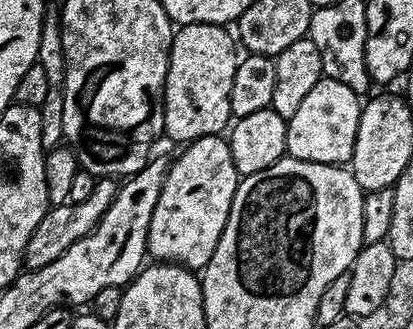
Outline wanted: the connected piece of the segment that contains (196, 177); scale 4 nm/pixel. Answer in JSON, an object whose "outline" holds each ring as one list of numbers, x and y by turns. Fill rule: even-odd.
{"outline":[[220,134,202,136,187,143,181,150,184,151,177,156,176,162,174,158,168,167,168,175,162,184,162,196,158,196,158,204,154,204,154,216,150,216,148,254,160,262,186,266,193,272,200,272,210,260,214,248,218,248,218,240,230,216,230,204,242,176,234,168,234,156,230,156,227,137]]}

